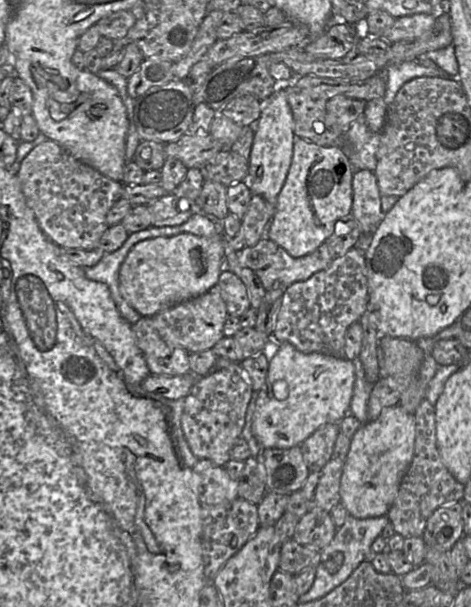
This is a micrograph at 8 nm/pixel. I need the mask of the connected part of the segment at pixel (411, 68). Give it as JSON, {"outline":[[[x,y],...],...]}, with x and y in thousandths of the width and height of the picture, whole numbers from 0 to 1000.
{"outline":[[[856,102],[847,105],[824,107],[822,117],[822,142],[815,157],[817,170],[826,175],[847,147],[866,133],[887,127],[936,127],[960,129],[936,114],[907,112],[892,107],[887,102]]]}

